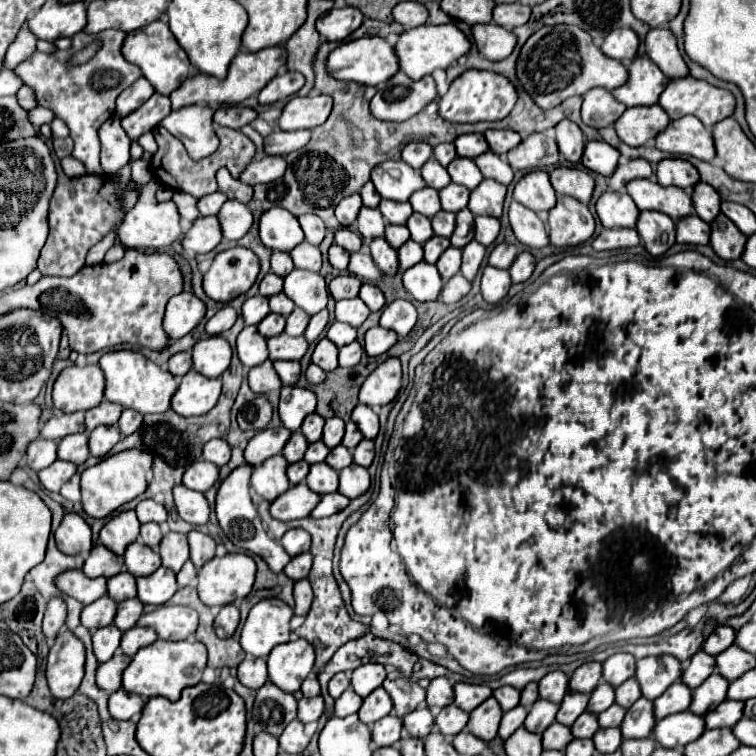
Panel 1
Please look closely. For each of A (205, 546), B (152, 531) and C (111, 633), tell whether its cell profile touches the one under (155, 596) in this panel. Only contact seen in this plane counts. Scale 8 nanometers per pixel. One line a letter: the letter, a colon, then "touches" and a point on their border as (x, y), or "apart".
A: apart
B: apart
C: apart

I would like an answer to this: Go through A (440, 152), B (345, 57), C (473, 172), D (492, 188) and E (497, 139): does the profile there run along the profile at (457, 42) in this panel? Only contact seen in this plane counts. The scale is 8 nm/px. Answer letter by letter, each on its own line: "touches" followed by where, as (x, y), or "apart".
A: apart
B: touches (397, 56)
C: apart
D: apart
E: apart

